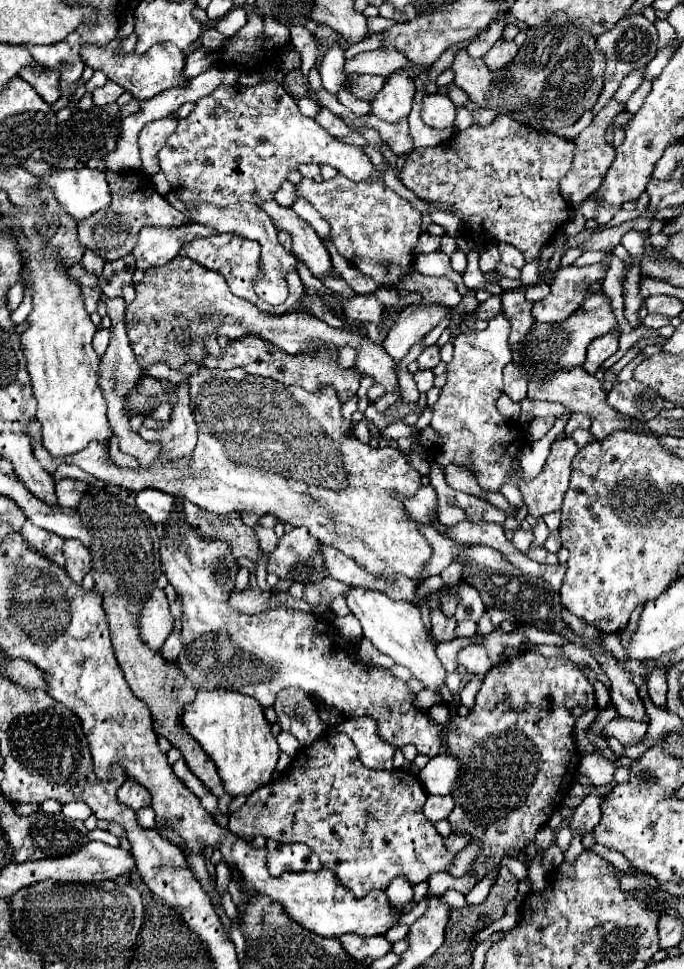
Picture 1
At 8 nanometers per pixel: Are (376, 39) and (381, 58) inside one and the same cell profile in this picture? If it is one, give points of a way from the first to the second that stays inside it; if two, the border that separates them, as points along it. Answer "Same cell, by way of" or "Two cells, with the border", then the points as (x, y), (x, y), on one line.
Two cells, with the border (347, 60), (354, 58), (356, 55), (362, 52), (373, 51), (382, 48)

